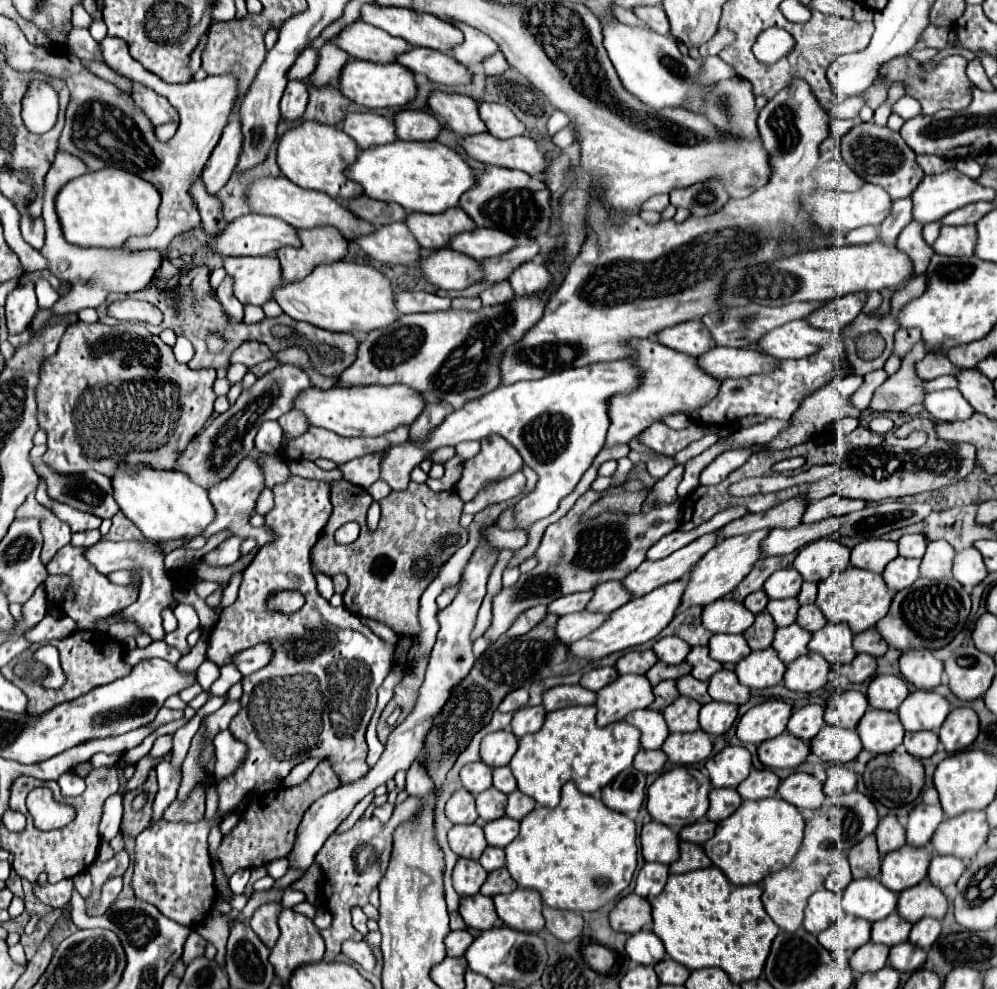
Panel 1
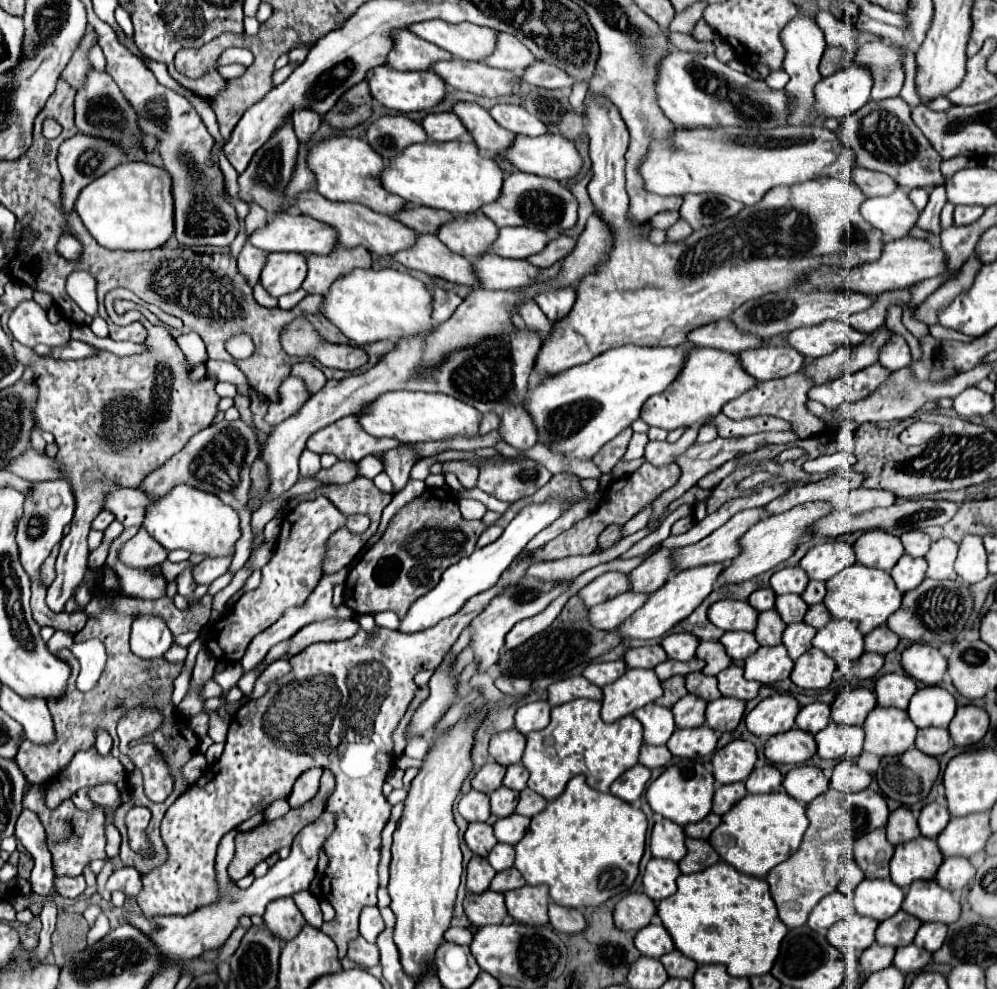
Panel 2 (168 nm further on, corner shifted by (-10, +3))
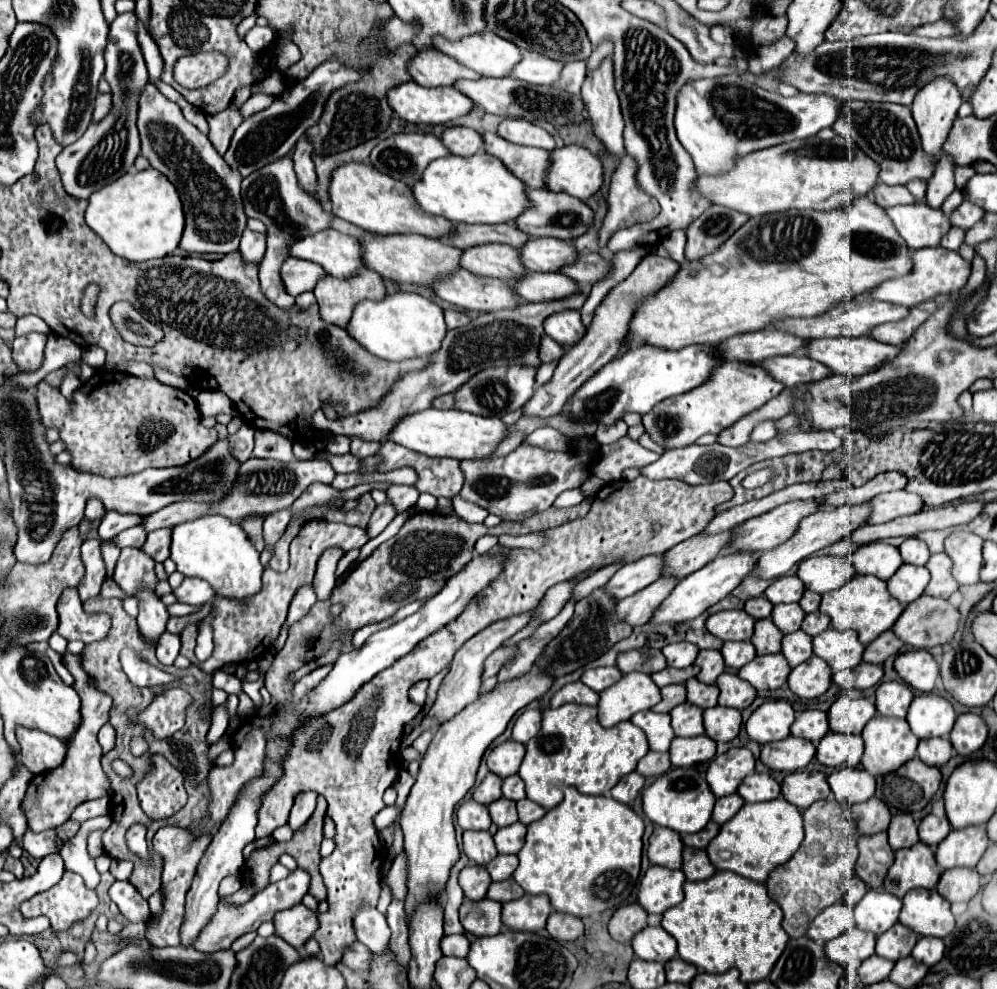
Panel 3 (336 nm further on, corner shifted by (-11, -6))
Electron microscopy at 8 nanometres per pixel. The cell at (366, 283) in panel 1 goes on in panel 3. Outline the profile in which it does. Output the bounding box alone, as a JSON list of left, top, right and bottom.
[348,292,448,362]

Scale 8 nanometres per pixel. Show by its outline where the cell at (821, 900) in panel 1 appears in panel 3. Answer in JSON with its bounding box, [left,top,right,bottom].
[806,904,854,942]

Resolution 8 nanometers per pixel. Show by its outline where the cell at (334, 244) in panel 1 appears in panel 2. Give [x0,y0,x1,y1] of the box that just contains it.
[303,245,371,293]

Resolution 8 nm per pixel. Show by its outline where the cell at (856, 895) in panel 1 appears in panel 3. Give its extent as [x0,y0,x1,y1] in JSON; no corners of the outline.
[856,892,902,936]

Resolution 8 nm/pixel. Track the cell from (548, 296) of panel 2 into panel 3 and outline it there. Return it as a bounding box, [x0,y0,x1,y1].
[544,310,584,346]

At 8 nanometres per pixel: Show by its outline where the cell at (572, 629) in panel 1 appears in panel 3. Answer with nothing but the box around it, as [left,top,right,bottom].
[618,576,678,626]

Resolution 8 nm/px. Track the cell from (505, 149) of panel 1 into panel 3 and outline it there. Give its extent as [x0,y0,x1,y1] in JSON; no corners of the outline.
[548,146,604,200]

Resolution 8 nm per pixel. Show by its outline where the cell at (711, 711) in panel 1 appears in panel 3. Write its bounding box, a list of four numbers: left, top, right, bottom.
[704,706,742,742]

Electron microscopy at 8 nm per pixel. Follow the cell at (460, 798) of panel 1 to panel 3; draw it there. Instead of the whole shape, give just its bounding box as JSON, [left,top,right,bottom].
[456,800,492,830]

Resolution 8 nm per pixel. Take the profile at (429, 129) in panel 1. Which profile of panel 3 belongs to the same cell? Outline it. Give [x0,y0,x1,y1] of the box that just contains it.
[442,126,484,156]

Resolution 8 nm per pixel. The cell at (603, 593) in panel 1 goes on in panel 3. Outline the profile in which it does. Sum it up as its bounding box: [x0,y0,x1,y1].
[664,530,734,578]

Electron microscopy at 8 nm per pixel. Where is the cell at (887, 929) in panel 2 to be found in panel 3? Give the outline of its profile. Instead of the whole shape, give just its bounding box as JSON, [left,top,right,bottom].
[876,924,920,962]

